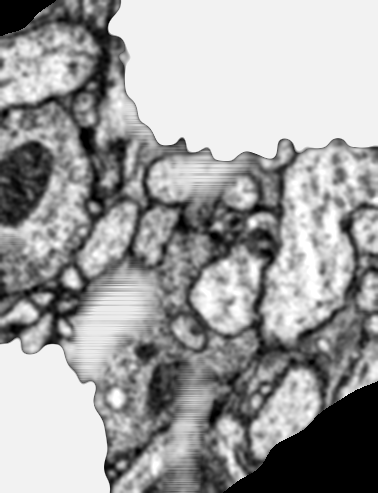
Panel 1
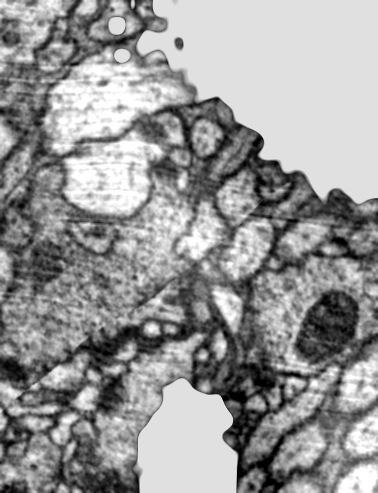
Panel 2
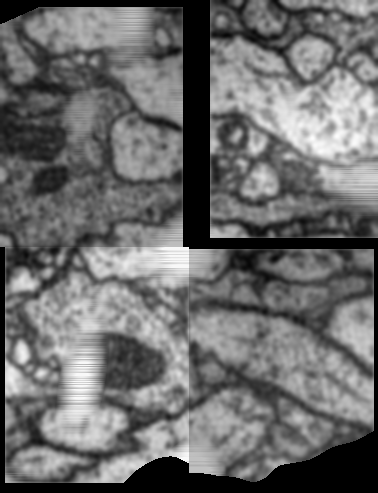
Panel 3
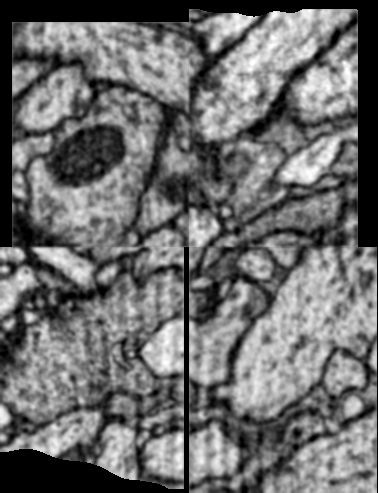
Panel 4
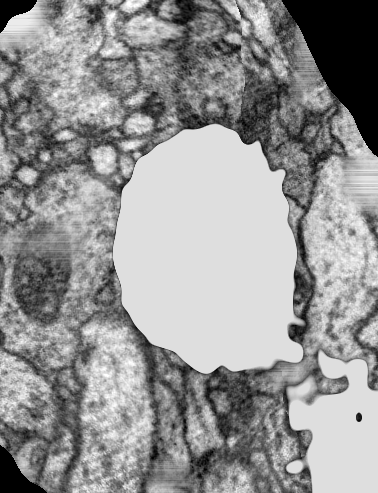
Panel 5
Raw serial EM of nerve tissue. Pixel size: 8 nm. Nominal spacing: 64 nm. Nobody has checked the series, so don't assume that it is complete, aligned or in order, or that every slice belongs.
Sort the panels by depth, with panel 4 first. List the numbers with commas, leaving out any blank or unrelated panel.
4, 2, 1, 3, 5

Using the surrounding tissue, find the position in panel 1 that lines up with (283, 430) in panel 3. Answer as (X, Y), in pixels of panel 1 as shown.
(77, 17)

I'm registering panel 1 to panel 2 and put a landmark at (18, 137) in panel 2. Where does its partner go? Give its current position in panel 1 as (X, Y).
(302, 351)

